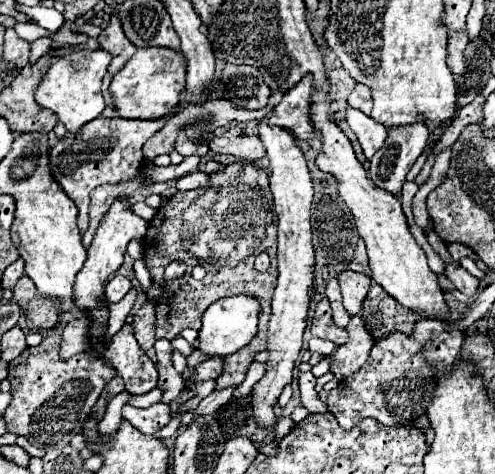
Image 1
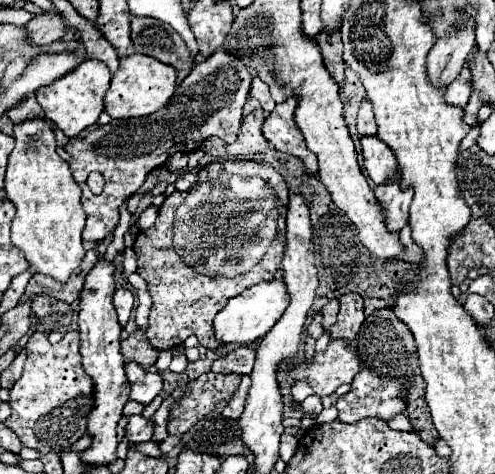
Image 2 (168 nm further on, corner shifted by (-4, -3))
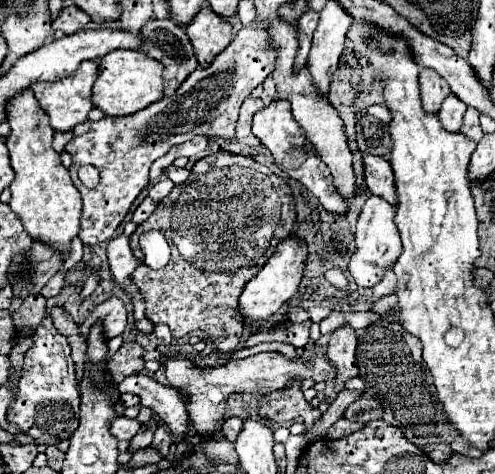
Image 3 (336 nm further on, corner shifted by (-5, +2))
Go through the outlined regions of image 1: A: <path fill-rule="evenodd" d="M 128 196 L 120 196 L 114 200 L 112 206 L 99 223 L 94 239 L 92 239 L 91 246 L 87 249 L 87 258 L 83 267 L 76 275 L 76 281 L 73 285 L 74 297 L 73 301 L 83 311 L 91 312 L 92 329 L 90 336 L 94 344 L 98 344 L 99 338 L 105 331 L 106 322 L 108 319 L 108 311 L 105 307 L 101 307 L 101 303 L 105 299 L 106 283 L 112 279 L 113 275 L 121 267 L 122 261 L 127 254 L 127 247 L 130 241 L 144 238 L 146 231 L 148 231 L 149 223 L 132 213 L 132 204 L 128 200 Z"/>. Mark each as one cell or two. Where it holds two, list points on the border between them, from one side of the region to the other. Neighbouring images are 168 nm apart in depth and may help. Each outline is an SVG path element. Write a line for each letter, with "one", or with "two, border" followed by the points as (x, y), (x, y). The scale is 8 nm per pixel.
A: one

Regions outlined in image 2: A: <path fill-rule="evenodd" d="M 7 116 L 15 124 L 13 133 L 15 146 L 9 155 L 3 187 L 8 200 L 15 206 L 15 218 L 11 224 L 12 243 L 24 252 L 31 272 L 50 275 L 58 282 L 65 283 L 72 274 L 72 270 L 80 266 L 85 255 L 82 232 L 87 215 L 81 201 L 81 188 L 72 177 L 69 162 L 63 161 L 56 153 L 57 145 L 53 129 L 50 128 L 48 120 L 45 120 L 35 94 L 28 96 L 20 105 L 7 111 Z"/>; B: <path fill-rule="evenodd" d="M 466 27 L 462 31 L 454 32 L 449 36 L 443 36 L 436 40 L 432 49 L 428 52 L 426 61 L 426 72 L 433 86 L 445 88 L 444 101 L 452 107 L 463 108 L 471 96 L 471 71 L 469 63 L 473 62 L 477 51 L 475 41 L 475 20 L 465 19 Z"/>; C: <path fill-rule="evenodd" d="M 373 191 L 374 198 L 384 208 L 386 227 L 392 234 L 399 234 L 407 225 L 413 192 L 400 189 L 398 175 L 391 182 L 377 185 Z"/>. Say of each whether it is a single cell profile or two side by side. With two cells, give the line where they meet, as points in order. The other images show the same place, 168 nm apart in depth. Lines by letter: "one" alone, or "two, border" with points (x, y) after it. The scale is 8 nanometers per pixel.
A: two, border (43, 117), (26, 118), (15, 124)
B: two, border (475, 45), (467, 55), (460, 72), (445, 88)
C: one

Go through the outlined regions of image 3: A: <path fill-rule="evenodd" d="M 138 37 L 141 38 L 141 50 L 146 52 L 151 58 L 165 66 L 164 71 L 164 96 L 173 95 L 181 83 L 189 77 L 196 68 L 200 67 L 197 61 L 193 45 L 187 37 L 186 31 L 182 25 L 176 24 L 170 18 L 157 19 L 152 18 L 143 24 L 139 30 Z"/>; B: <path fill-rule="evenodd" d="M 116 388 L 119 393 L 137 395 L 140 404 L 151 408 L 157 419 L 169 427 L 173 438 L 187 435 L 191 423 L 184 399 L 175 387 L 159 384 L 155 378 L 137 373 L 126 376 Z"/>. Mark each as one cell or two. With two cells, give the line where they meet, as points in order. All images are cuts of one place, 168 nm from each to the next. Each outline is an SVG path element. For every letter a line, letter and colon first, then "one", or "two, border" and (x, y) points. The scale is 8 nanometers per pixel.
A: one
B: one

